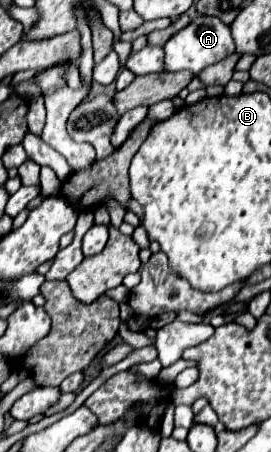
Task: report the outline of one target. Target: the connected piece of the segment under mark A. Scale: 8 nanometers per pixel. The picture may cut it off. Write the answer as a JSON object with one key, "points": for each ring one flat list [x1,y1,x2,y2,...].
{"points":[[197,16,187,28,177,32,169,42,165,44,165,68,167,72,179,72,179,70,189,70,193,74,199,74,203,68,227,58,229,54,235,52,235,44,231,40,231,28,223,24,219,18,211,16]]}

